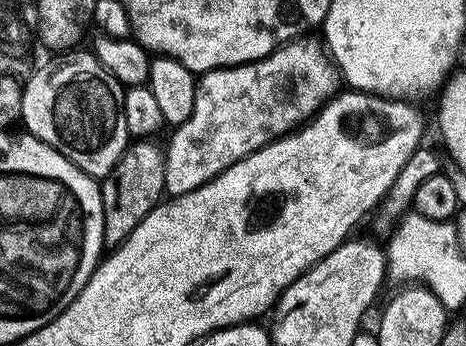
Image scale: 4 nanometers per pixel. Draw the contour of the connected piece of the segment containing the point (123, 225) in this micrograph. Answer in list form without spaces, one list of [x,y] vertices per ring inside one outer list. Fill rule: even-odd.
[[[140,138],[129,143],[122,158],[112,168],[109,176],[103,177],[100,184],[102,194],[102,210],[104,211],[104,242],[105,245],[115,246],[123,242],[127,236],[161,203],[165,195],[164,179],[166,178],[166,152],[148,138]]]

